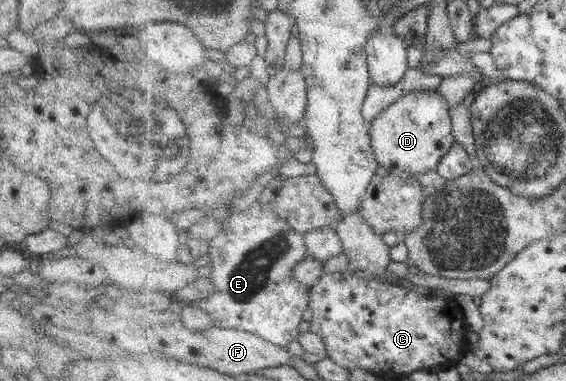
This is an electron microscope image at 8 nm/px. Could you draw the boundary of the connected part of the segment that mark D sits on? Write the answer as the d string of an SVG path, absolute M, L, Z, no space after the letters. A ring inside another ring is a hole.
M415 90L400 96L393 104L383 109L370 124L372 147L379 164L388 169L389 174L402 179L410 179L425 171L435 171L442 158L451 150L454 137L454 120L450 113L450 102L438 91Z

